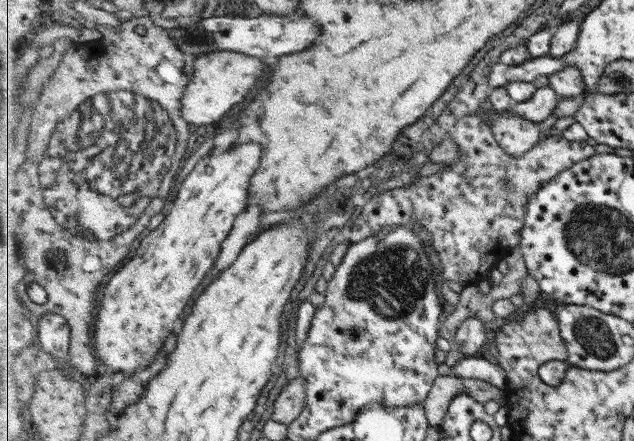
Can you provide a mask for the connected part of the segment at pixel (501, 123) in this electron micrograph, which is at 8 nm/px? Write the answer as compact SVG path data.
M511 111L498 113L496 122L492 125L497 143L507 154L519 158L525 156L540 142L542 126L521 116L511 114Z

